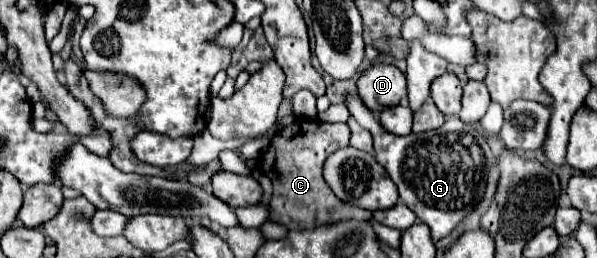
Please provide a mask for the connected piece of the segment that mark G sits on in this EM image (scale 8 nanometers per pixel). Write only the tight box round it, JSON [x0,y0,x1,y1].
[345,94,495,242]

